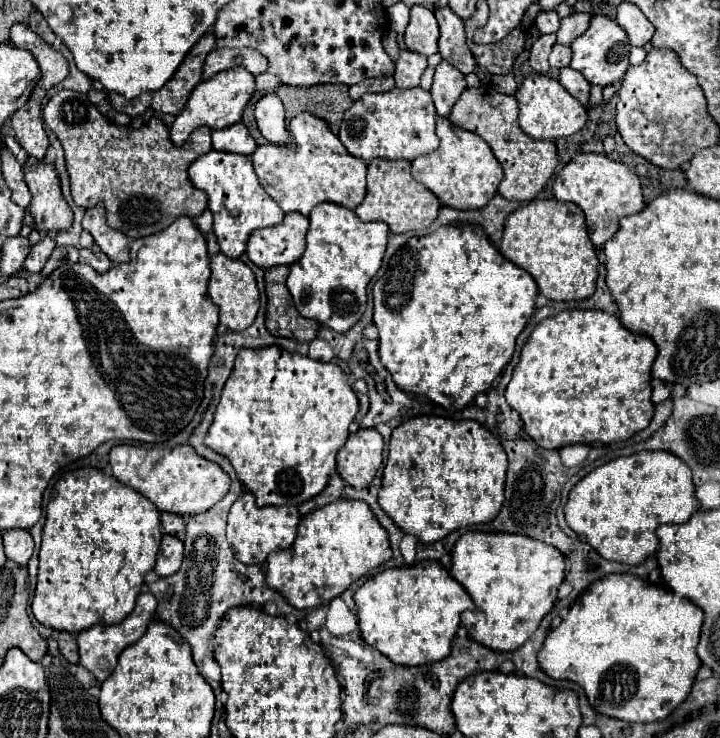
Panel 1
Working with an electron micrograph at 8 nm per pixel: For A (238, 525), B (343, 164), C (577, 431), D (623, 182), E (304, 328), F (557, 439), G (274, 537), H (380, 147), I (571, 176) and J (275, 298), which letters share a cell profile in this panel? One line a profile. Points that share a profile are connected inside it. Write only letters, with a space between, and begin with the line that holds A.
A G
B
C F
D I
E J
H

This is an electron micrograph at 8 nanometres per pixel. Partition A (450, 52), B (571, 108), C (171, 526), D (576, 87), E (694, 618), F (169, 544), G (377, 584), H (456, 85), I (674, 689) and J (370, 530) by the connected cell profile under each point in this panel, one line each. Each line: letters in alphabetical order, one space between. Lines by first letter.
A
B
C
D
E I
F
G
H
J

